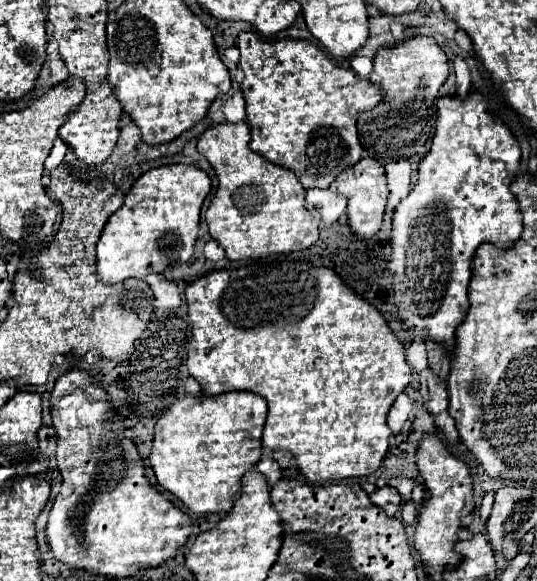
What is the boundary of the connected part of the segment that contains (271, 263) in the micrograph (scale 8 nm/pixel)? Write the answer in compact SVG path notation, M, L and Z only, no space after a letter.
M284 256L278 258L262 258L254 260L246 266L240 266L236 270L218 270L208 276L198 278L186 288L186 300L188 300L188 318L192 326L192 340L188 348L188 374L198 380L202 394L208 396L218 396L234 390L244 390L244 392L254 392L262 396L268 402L268 418L264 424L264 436L262 436L262 446L266 450L288 450L294 454L294 462L298 472L306 478L306 482L332 482L332 480L342 480L342 478L356 478L356 476L366 476L372 474L384 454L388 452L390 446L390 436L392 430L386 424L386 416L398 394L404 392L408 386L412 374L410 366L404 360L404 348L402 342L390 332L386 320L382 314L370 306L364 298L360 300L358 294L354 294L350 288L342 286L342 280L324 266L312 266L304 260L288 260Z

